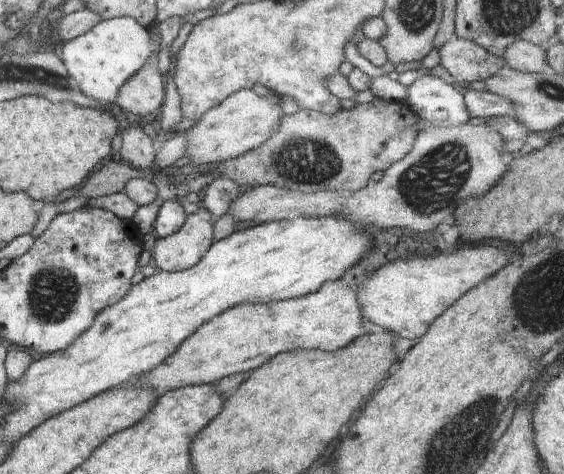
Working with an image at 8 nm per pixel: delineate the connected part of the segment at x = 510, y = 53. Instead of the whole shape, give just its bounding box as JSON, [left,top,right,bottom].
[501,41,548,73]

